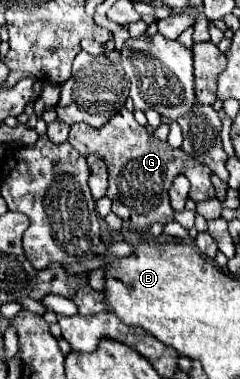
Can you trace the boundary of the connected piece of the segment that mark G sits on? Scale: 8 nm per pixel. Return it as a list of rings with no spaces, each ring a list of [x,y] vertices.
[[[125,107],[117,111],[101,129],[87,123],[71,125],[69,143],[83,155],[97,155],[107,163],[109,169],[109,189],[107,197],[113,201],[113,213],[119,215],[129,227],[143,231],[153,223],[173,221],[173,209],[169,205],[169,187],[177,175],[185,175],[191,181],[191,199],[195,203],[215,199],[215,187],[211,183],[211,171],[195,161],[183,149],[171,149],[169,143],[155,139],[151,133],[139,125],[131,111]]]

